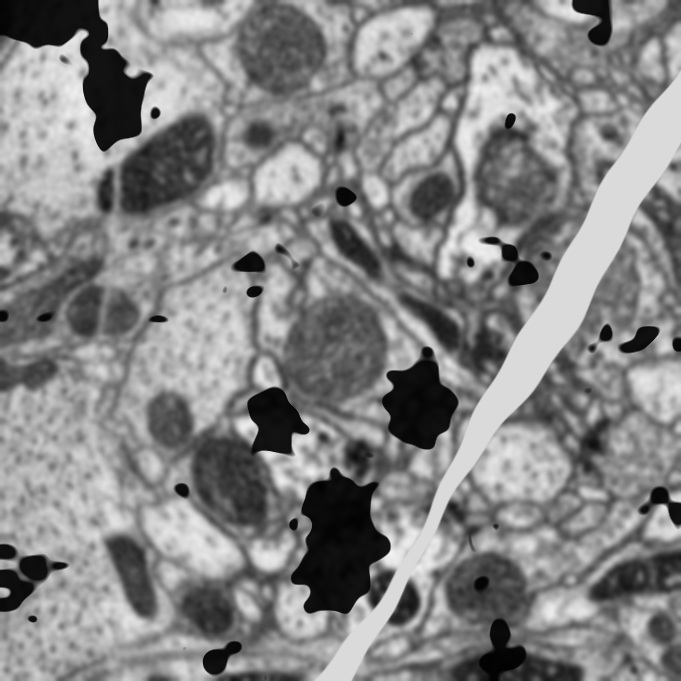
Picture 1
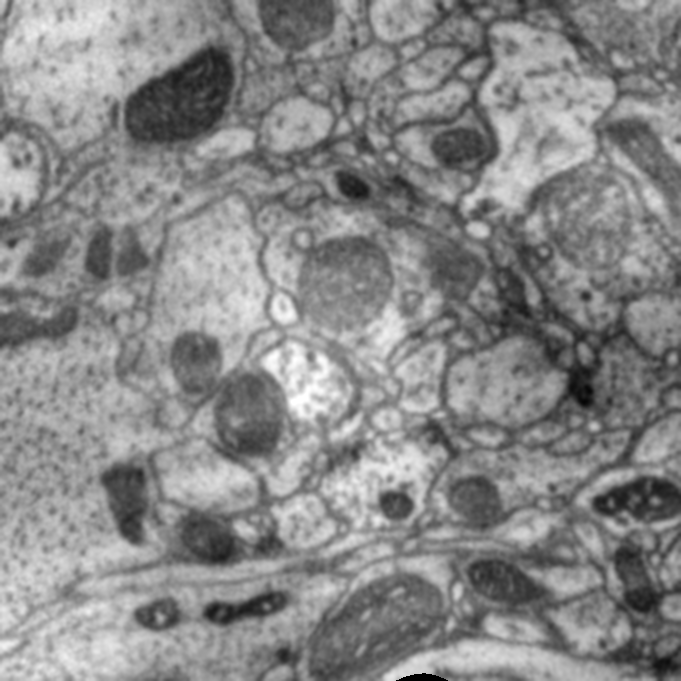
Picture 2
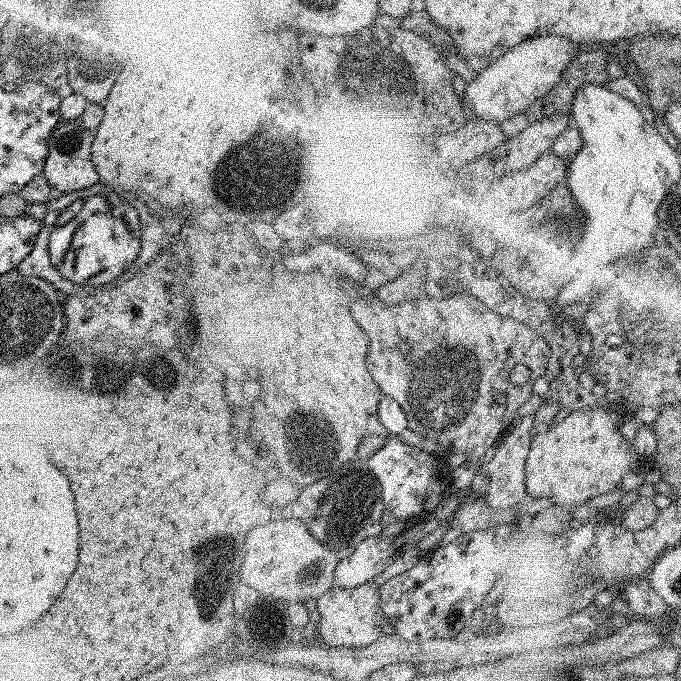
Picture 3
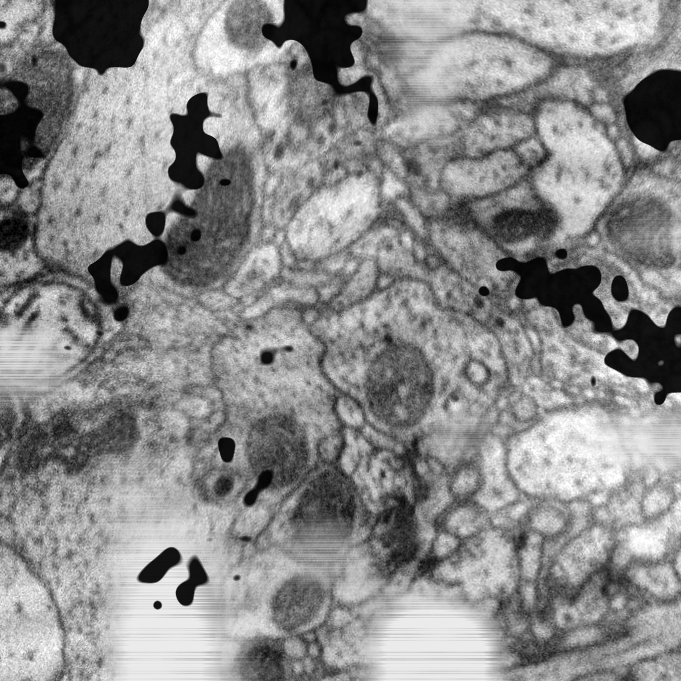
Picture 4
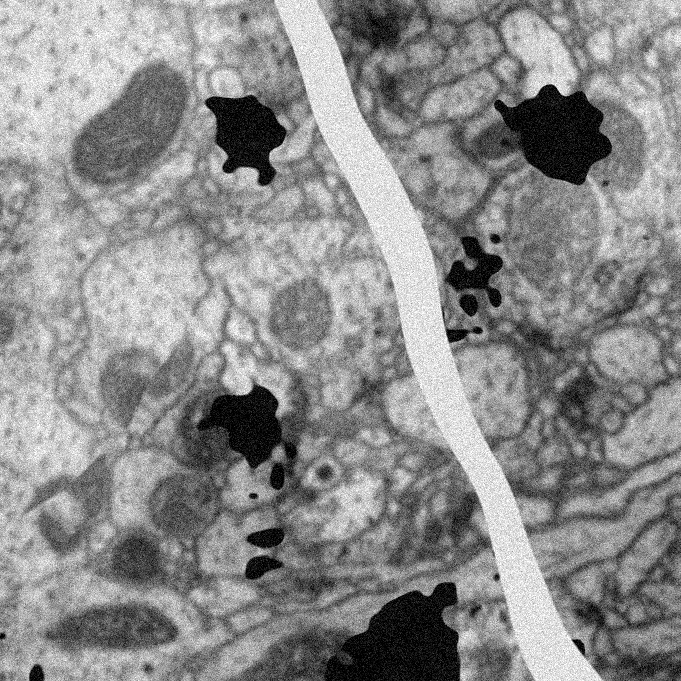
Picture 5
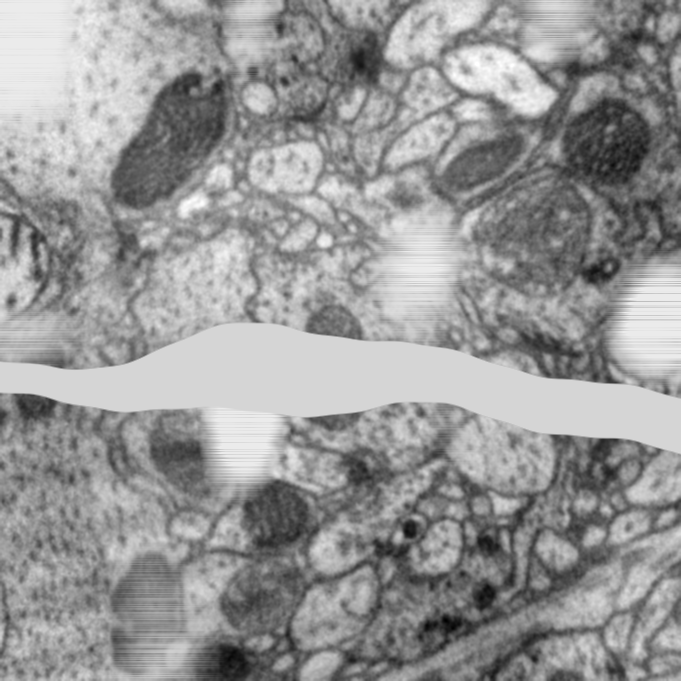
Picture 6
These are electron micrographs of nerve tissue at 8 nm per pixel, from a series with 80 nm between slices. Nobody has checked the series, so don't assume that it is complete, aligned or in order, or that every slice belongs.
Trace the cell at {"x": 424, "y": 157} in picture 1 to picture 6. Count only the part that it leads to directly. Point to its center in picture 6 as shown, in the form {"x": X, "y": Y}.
{"x": 424, "y": 141}

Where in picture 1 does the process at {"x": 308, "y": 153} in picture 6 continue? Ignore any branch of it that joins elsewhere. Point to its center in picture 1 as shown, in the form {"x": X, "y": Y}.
{"x": 288, "y": 177}

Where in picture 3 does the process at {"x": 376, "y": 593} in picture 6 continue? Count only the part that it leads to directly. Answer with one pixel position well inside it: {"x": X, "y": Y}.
{"x": 350, "y": 617}

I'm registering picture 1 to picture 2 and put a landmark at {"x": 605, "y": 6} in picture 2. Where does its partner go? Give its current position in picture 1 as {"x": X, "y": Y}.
{"x": 560, "y": 19}

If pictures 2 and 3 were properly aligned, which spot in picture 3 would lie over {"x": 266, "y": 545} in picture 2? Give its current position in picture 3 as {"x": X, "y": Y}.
{"x": 307, "y": 636}

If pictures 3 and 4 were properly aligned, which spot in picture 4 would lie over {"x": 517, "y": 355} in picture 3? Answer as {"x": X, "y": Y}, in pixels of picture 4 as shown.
{"x": 467, "y": 352}

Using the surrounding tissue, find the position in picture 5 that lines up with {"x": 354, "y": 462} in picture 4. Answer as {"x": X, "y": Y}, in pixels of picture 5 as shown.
{"x": 235, "y": 381}

